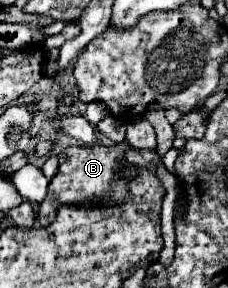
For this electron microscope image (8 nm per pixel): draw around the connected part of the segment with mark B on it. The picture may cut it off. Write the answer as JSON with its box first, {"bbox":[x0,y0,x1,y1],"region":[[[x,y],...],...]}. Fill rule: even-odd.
{"bbox":[38,142,138,226],"region":[[[126,142],[110,146],[110,148],[96,144],[96,146],[90,146],[90,148],[70,146],[66,150],[62,150],[58,154],[58,172],[50,180],[46,198],[38,204],[38,222],[42,226],[48,226],[54,220],[56,210],[60,206],[64,206],[64,204],[90,204],[94,200],[96,202],[104,202],[104,204],[116,204],[116,200],[122,200],[126,196],[128,180],[138,170],[138,168],[132,168],[130,164],[126,164],[124,172],[118,176],[116,162],[118,160],[124,162],[126,150],[130,150],[130,146]]]}

